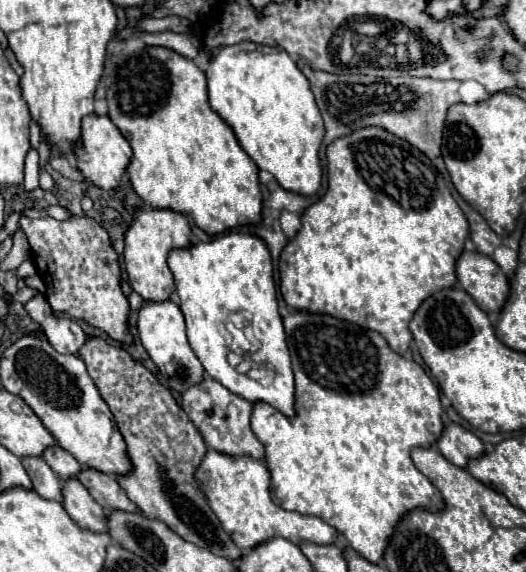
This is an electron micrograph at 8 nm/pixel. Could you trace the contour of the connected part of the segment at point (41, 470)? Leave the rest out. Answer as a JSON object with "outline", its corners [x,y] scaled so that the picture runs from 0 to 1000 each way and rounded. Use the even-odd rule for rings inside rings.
{"outline":[[[42,801],[42,815],[61,836],[65,857],[80,871],[118,878],[118,839],[99,825],[99,818],[80,801]]]}

